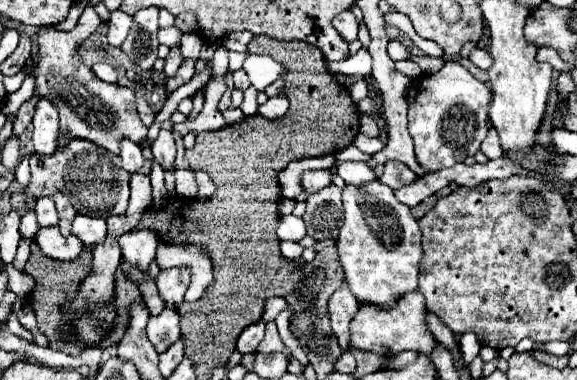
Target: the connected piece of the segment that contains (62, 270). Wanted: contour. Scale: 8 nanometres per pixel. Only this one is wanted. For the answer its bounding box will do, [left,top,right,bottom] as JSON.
[24,242,92,342]

